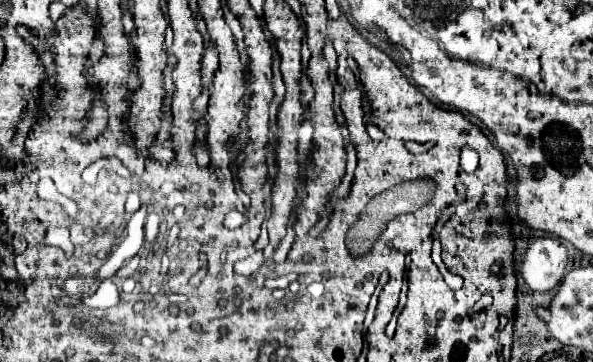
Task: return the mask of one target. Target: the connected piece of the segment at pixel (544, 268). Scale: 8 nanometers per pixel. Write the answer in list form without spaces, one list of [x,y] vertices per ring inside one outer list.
[[[536,239],[528,245],[520,271],[530,289],[550,291],[560,285],[568,261],[568,249],[558,239]]]

